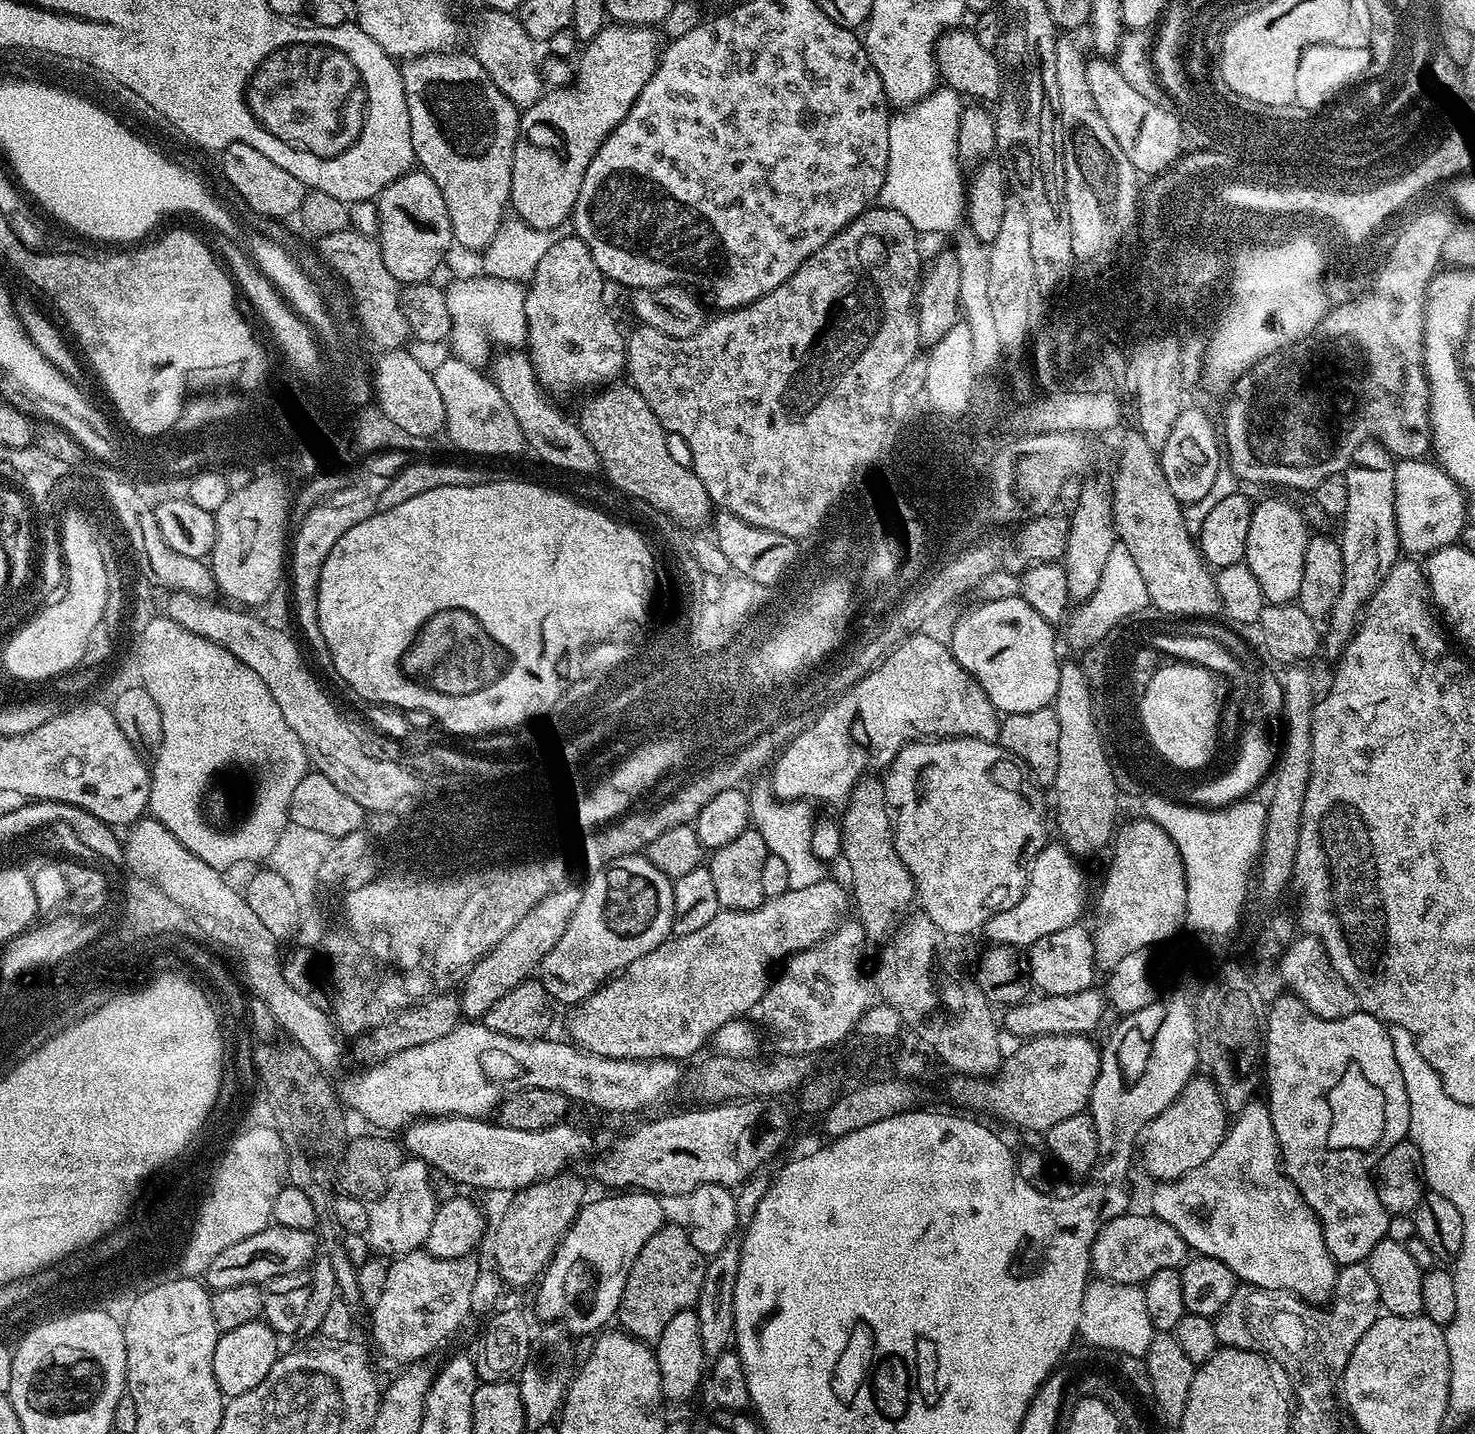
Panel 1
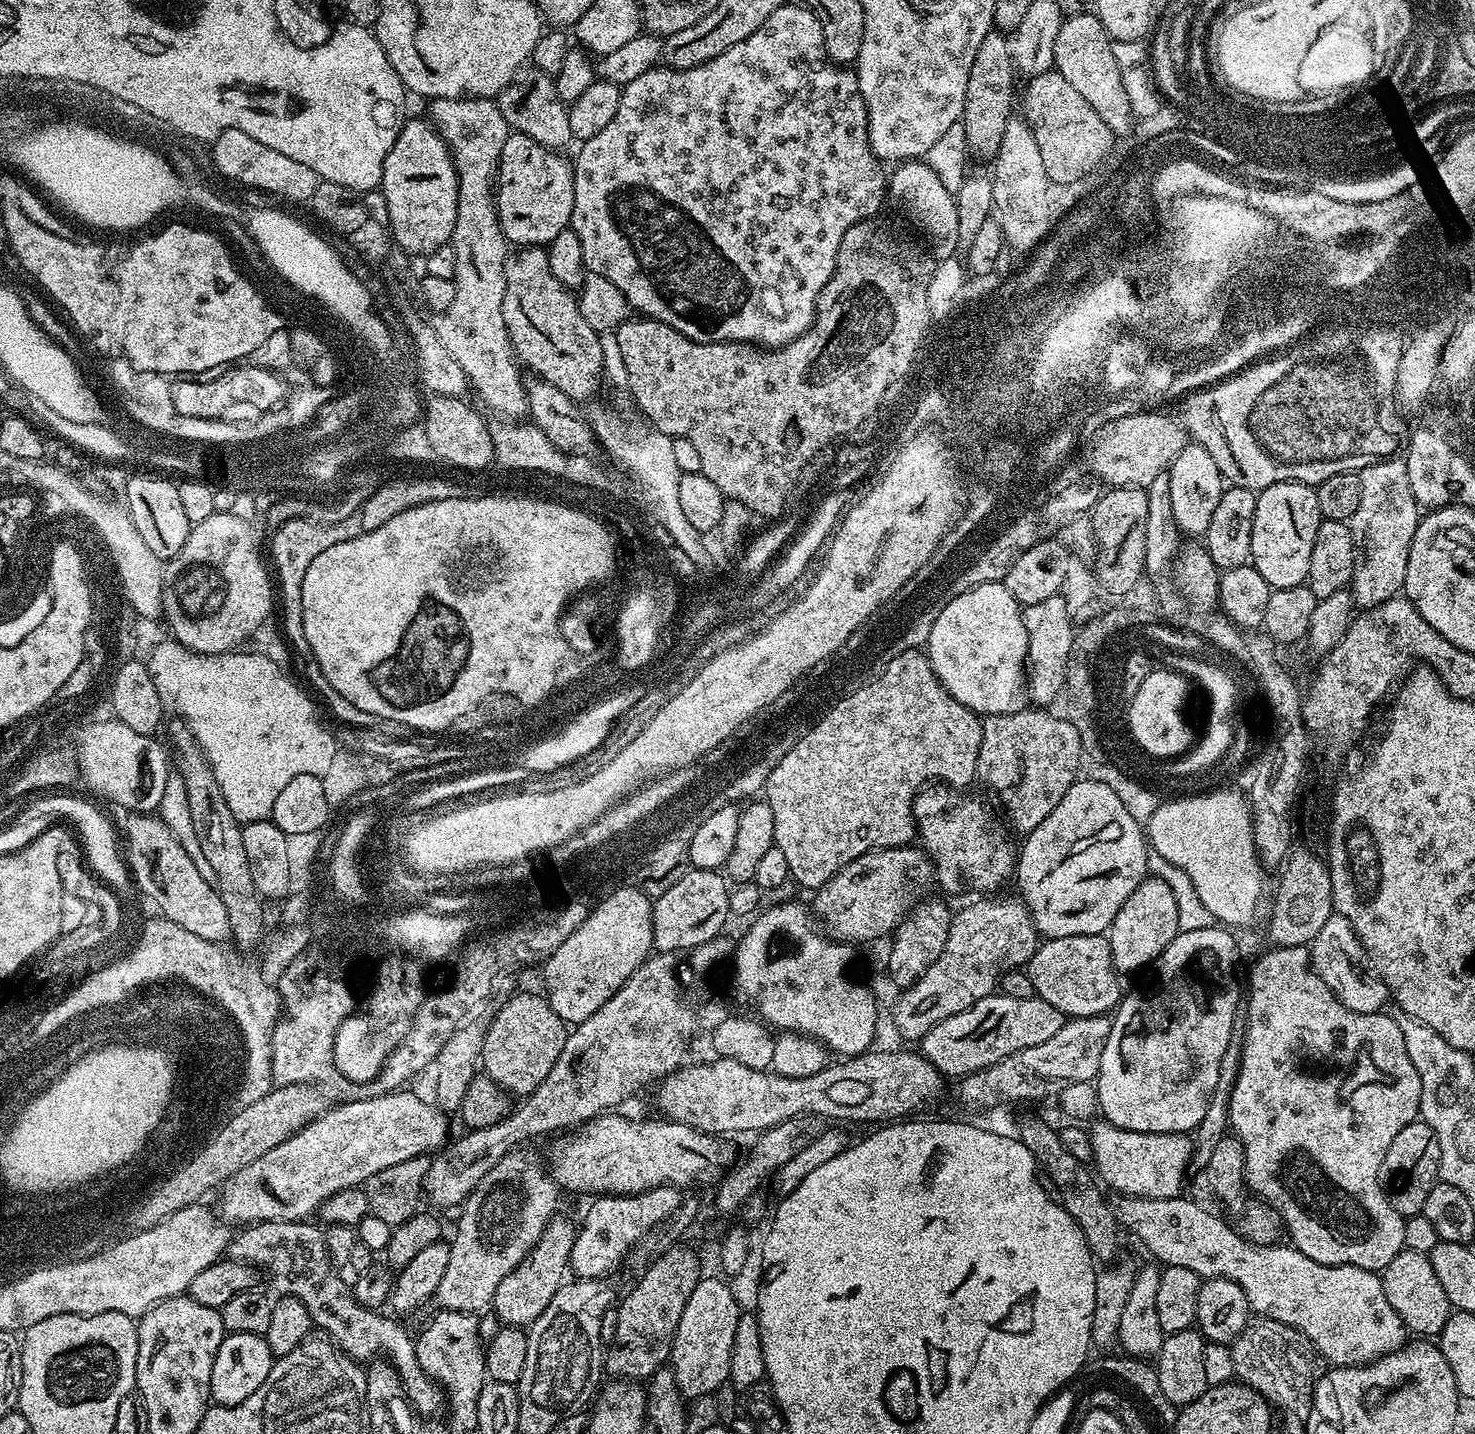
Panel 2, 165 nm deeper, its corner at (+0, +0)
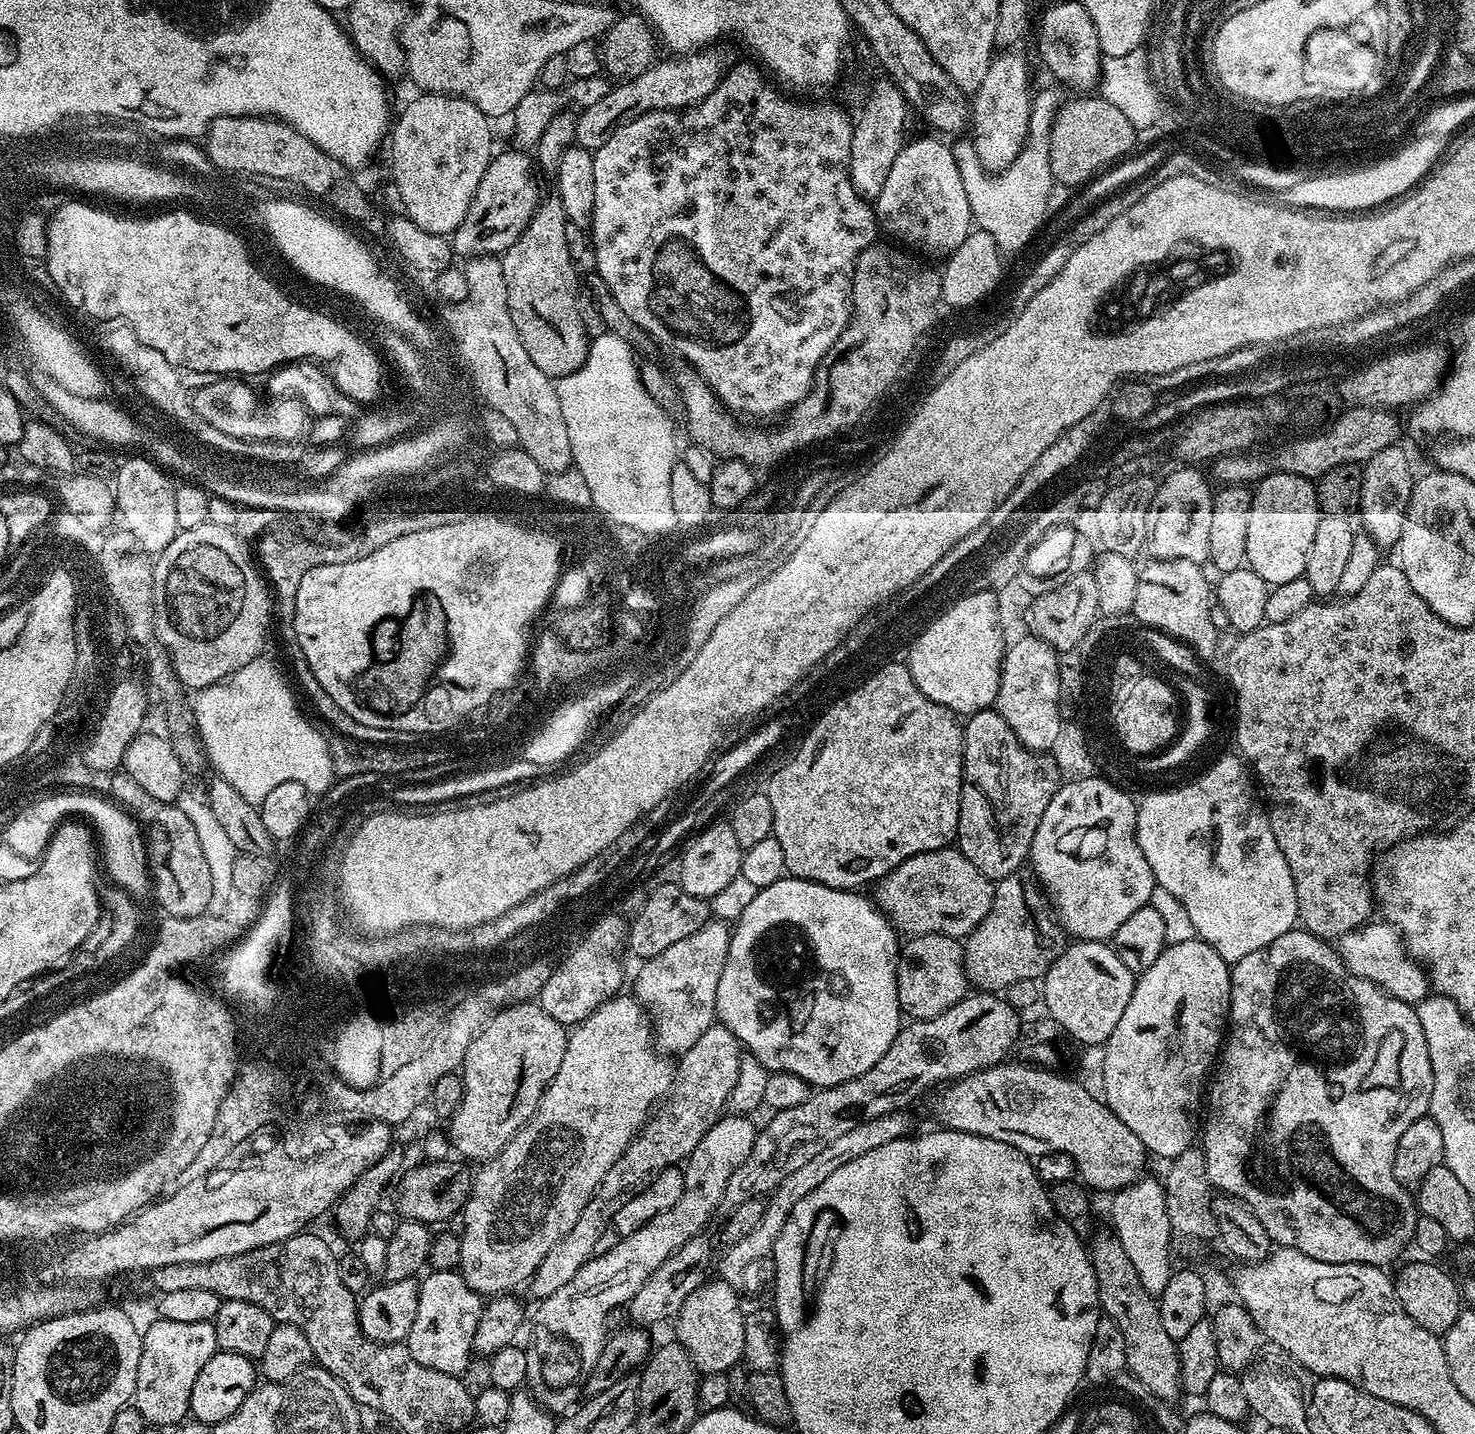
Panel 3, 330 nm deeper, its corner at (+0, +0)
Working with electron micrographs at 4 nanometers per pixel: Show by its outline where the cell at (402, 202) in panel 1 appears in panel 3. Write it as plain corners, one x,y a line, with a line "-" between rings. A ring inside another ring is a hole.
420,94
417,100
412,100
400,112
400,117
395,117
394,123
390,128
390,144
392,140
392,176
391,183
398,186
398,191
402,194
402,206
404,215
409,216
422,230
430,230
430,234
448,236
456,231
458,225
464,221
466,214
470,210
470,202
478,190
478,182
482,182
482,174
486,174
486,166
492,160
494,147
492,148
492,128
489,117
484,115
478,106
474,106
468,100
463,100
460,96
449,96
447,94

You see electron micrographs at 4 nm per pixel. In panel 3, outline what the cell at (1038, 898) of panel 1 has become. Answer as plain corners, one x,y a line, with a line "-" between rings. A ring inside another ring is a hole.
1099,774
1083,776
1072,778
1074,780
1069,784
1068,781
1061,783
1050,806
1046,806
1046,814
1042,814
1042,822
1038,822
1038,830
1034,834
1030,865
1036,871
1041,886
1048,891
1061,926
1072,938
1108,942
1118,926
1134,914
1134,910
1145,907
1151,901
1152,892
1158,885
1150,870
1150,862
1146,862
1146,854
1142,854
1142,846
1138,846
1137,805
1134,800
1132,804
1128,797
1131,795

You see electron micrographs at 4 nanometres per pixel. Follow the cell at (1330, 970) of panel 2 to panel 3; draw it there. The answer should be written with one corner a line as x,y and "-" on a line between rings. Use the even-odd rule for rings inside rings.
1369,922
1341,936
1338,941
1340,961
1350,974
1371,984
1379,984
1388,996
1398,998
1410,1005
1427,1000
1430,995
1430,981
1427,971
1417,964
1404,946
1400,932
1387,922

